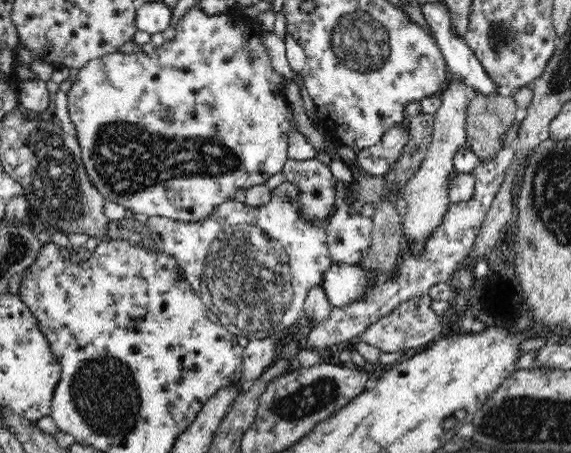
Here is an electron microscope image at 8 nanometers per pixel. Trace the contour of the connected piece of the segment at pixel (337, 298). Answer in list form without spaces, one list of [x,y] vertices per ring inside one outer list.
[[[331,263],[331,269],[322,279],[322,286],[332,307],[342,307],[355,302],[364,292],[381,280],[365,274],[362,263],[350,266],[347,263]]]

